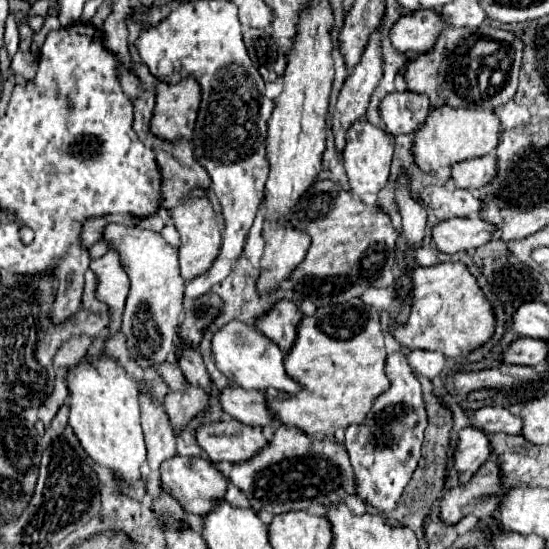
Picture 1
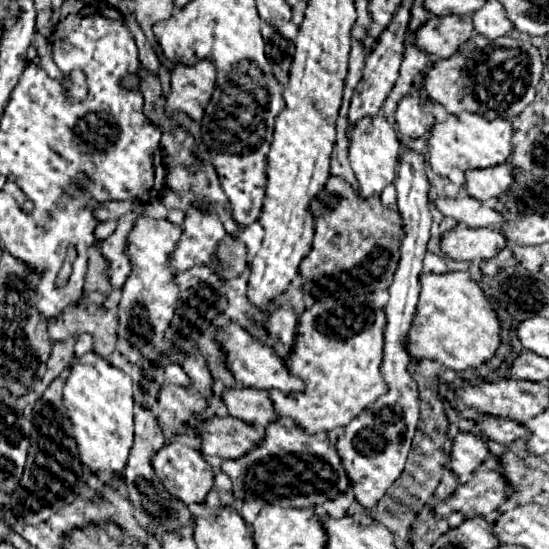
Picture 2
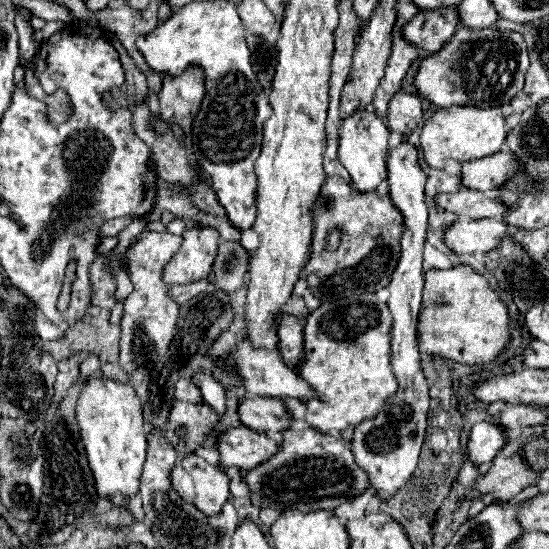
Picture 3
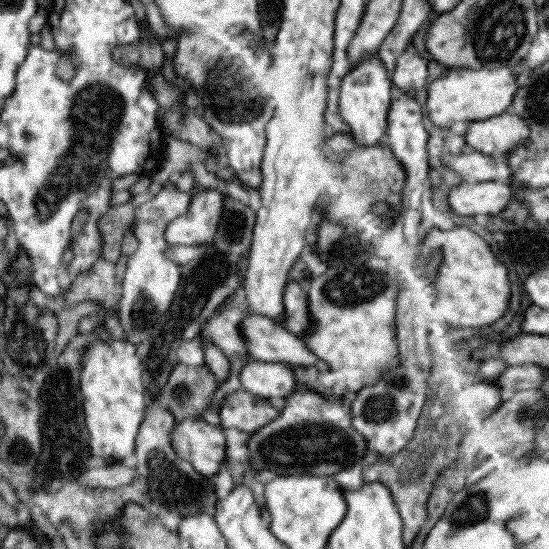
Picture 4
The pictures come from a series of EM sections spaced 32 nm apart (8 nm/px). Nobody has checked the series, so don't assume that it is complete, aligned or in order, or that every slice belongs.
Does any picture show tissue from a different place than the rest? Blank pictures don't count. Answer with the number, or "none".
none

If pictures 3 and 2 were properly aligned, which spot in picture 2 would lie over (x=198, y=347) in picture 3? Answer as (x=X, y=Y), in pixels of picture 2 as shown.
(x=193, y=336)

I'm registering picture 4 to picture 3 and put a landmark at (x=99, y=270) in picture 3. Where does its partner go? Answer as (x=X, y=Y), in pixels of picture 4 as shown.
(x=105, y=226)

